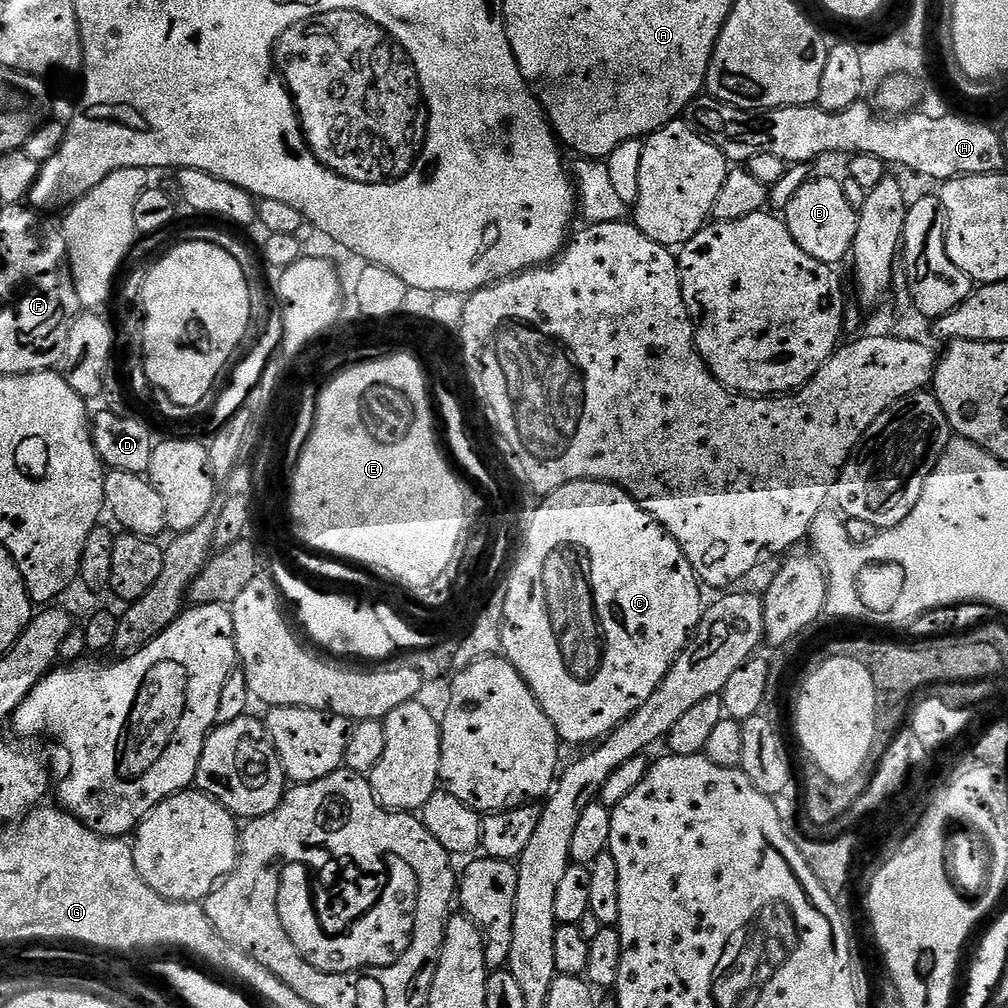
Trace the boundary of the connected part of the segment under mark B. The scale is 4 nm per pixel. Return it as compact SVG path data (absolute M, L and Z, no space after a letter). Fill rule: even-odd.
M828 176L809 178L794 198L790 198L788 207L783 209L782 219L788 225L790 234L810 258L823 264L839 265L839 260L849 259L852 243L856 237L857 209L846 202L845 185L831 180Z

